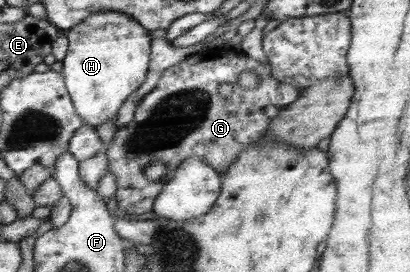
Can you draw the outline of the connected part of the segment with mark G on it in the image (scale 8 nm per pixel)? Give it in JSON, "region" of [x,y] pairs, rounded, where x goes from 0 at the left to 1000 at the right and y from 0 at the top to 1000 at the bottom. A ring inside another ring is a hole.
{"region":[[[488,188],[415,243],[388,287],[380,320],[334,386],[324,445],[285,478],[271,529],[256,548],[256,574],[266,588],[266,632],[280,640],[280,669],[285,669],[285,699],[278,721],[288,761],[317,790],[349,787],[373,768],[380,724],[400,688],[400,662],[363,673],[349,643],[349,625],[354,625],[359,603],[383,596],[383,588],[398,588],[407,603],[407,651],[402,658],[417,658],[441,614],[446,592],[466,585],[466,577],[485,577],[500,607],[510,607],[539,640],[554,632],[563,599],[573,596],[573,585],[607,533],[637,515],[646,478],[656,471],[661,441],[644,419],[644,397],[656,386],[676,397],[705,390],[705,382],[715,382],[720,368],[729,364],[734,346],[732,324],[671,294],[661,279],[659,239],[637,239],[622,217],[605,206],[583,206],[573,191],[549,191],[549,199],[500,191],[495,199]],[[595,257],[615,257],[615,265],[629,272],[634,298],[620,327],[576,316],[580,279]],[[544,301],[571,316],[563,357],[541,357],[534,346],[529,320]]]}

